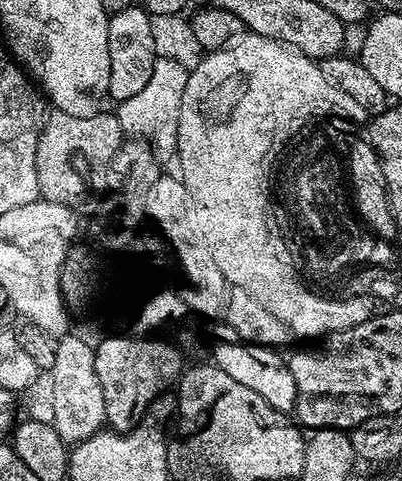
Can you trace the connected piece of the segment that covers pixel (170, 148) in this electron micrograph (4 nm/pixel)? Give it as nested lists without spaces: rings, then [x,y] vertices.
[[[158,57],[147,87],[143,87],[139,95],[122,101],[116,106],[115,112],[122,134],[133,139],[142,137],[149,144],[158,162],[172,162],[176,158],[179,139],[179,107],[183,107],[183,87],[187,87],[188,78],[189,70],[181,67],[175,59]]]

